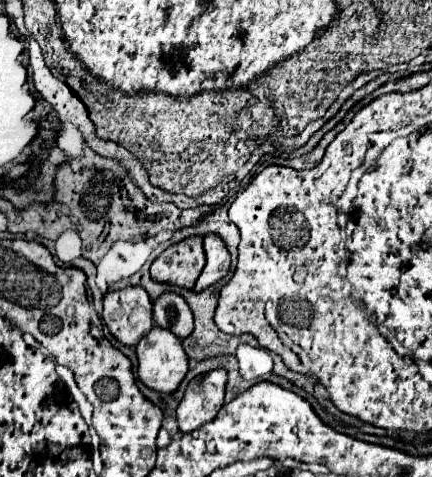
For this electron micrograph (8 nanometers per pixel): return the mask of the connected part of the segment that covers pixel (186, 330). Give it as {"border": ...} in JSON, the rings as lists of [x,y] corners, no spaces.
{"border":[[[165,291],[153,301],[153,321],[159,327],[171,329],[179,339],[185,339],[193,331],[193,313],[175,291]]]}

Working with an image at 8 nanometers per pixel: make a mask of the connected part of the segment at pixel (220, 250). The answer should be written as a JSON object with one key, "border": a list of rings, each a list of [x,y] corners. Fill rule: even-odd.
{"border":[[[207,233],[203,237],[203,247],[207,253],[207,265],[195,283],[195,291],[201,291],[201,289],[217,283],[219,279],[223,279],[227,275],[227,271],[231,267],[227,245],[217,233]]]}

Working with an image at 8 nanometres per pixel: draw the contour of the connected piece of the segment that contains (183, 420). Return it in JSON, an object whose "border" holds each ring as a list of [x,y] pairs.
{"border":[[[223,367],[213,369],[201,377],[195,377],[179,407],[177,407],[177,425],[183,433],[191,433],[211,421],[223,407],[227,385],[227,371]]]}

